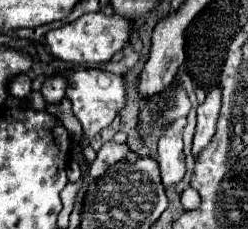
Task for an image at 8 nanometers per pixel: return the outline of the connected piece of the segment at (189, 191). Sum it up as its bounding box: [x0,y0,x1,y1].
[181,187,201,209]

